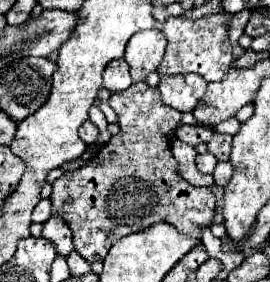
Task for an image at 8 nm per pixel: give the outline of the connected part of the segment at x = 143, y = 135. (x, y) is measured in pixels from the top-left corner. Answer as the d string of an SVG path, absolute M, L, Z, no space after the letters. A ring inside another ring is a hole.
M136 82L120 94L112 94L108 104L118 114L120 132L112 136L90 162L86 162L82 168L64 172L64 176L60 176L52 184L53 191L50 197L52 215L60 216L70 224L76 252L88 262L102 260L116 240L132 232L146 230L156 222L172 224L180 234L200 238L202 226L212 224L216 196L212 188L192 186L180 176L178 160L174 158L170 150L170 140L168 140L170 128L176 128L180 124L180 112L172 110L170 106L164 106L164 102L160 100L158 88L150 88L146 82Z

